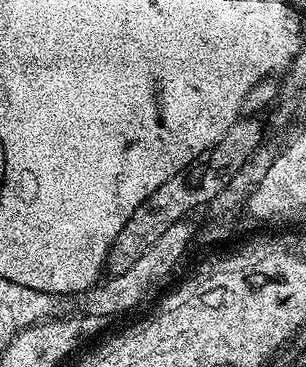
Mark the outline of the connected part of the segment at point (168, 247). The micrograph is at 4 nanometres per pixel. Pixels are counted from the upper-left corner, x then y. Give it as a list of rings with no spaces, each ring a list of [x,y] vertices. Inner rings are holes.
[[[185,219],[174,223],[157,241],[150,246],[150,251],[145,251],[141,257],[122,275],[111,275],[101,280],[82,295],[84,309],[92,317],[116,317],[119,313],[128,313],[135,305],[144,301],[144,296],[155,287],[159,281],[164,281],[176,269],[176,264],[184,257],[188,244],[192,241],[196,229],[191,225],[191,220]]]

